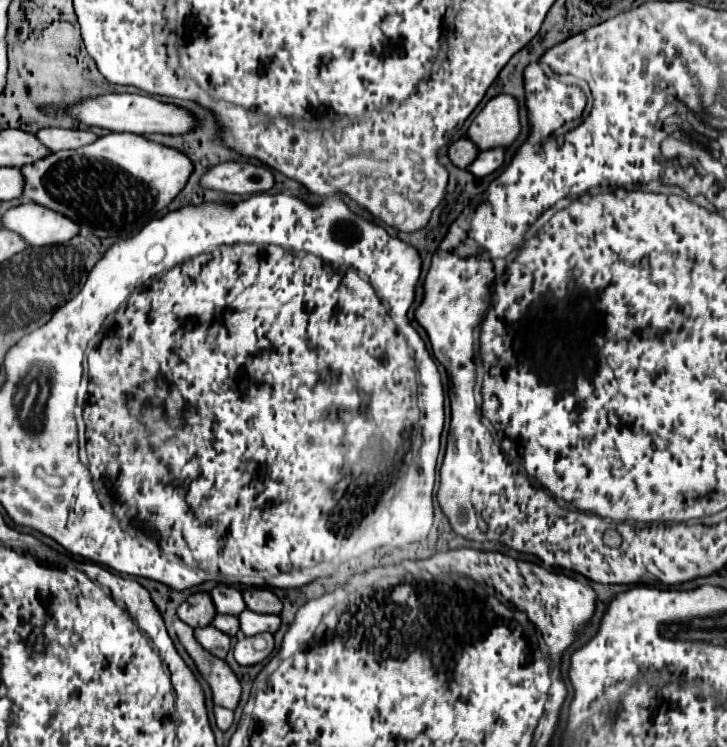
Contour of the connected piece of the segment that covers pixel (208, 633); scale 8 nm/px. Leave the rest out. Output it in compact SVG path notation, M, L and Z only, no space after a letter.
M206 626L206 628L196 628L194 636L202 644L204 650L208 650L210 654L214 654L218 658L226 658L228 650L230 650L230 636L228 634L216 630L214 626Z

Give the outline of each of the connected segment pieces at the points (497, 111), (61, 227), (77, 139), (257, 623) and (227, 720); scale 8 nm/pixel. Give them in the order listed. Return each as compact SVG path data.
M510 94L492 98L468 128L470 140L480 144L480 150L510 146L522 132L518 100Z
M34 202L8 208L2 216L2 226L22 236L28 246L60 244L74 238L80 230L72 220Z
M42 128L36 132L36 138L50 150L68 150L68 148L80 148L90 142L94 142L98 136L86 130L78 128Z
M242 610L240 616L240 630L246 636L254 636L258 632L276 632L280 626L280 616L278 614L258 614L250 610Z
M214 706L214 718L216 718L216 726L220 730L228 730L230 724L232 724L232 718L234 718L234 712L232 710L226 710L222 706Z

